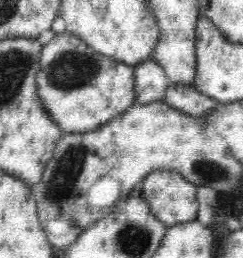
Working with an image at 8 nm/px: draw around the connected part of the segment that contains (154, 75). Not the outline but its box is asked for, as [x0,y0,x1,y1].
[134,59,171,104]

